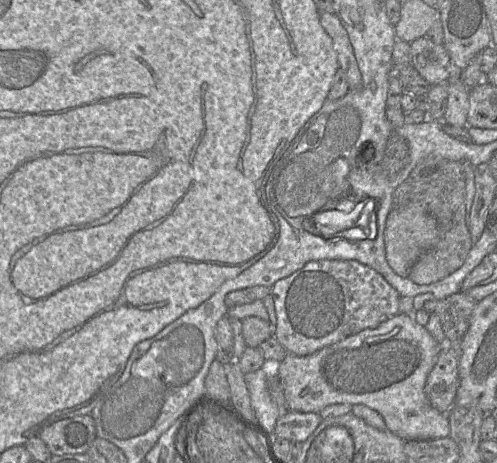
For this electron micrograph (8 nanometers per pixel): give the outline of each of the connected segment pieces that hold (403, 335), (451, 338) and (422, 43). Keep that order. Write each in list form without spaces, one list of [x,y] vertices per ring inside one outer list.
[[[398,313],[382,322],[376,328],[362,330],[334,344],[328,345],[313,354],[297,356],[288,353],[285,358],[277,364],[277,374],[284,383],[286,410],[295,412],[320,412],[325,406],[335,403],[344,403],[350,405],[363,404],[379,412],[384,419],[386,429],[404,439],[405,441],[428,440],[447,437],[450,433],[450,425],[447,413],[440,412],[434,408],[425,393],[425,384],[428,374],[433,368],[441,348],[442,345],[438,343],[437,340],[427,331],[425,326],[417,324],[415,320],[408,314]]]
[[[460,291],[442,300],[426,301],[423,309],[439,317],[447,344],[460,344],[476,303],[464,291]]]
[[[420,37],[410,43],[410,64],[431,86],[449,82],[455,76],[450,56],[444,45],[433,43],[427,37]]]

